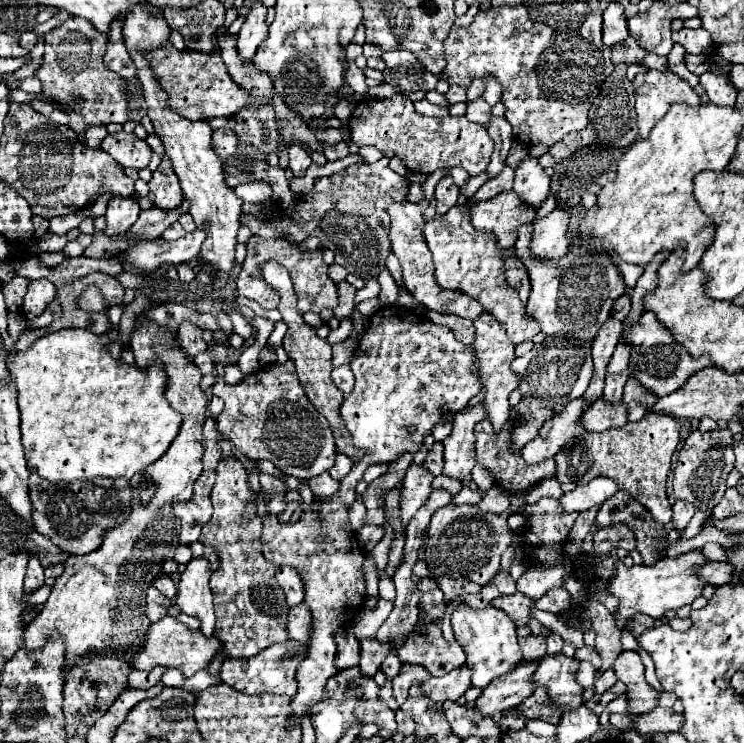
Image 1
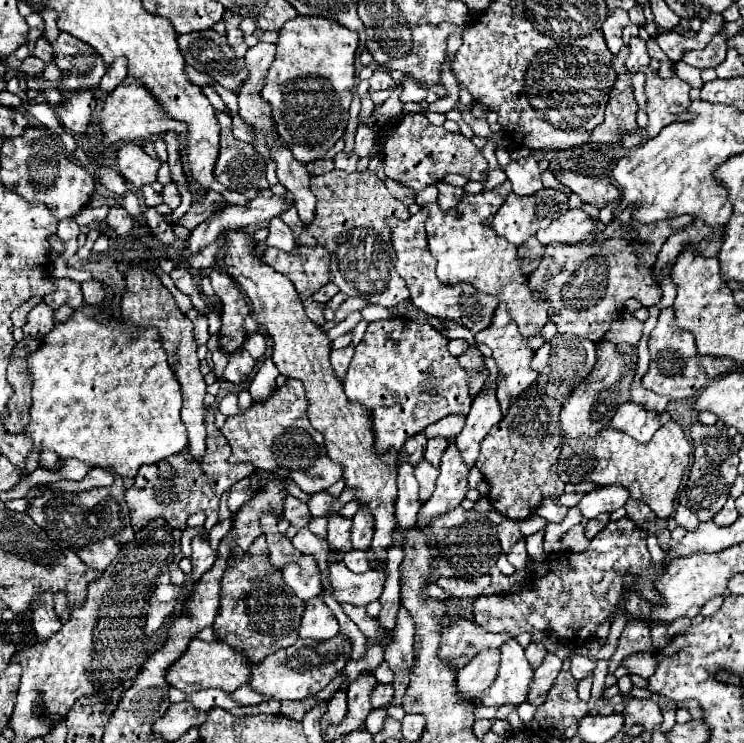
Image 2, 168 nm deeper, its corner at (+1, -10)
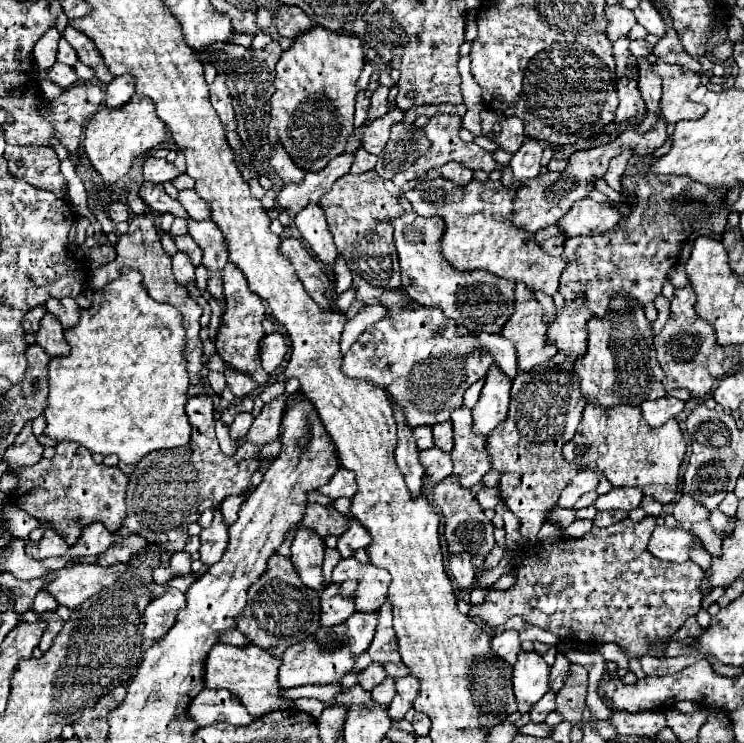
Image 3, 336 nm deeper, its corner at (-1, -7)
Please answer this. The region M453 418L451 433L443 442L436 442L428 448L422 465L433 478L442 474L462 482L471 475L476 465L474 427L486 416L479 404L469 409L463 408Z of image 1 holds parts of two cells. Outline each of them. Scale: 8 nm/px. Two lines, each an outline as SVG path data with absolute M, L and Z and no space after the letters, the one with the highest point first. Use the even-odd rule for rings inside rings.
M479 404L469 409L462 409L453 415L451 433L442 442L444 466L442 475L457 481L463 481L471 475L475 467L474 427L478 421L486 419L485 412Z
M436 442L431 448L428 448L427 456L425 457L425 466L427 472L434 477L442 474L442 469L444 466L443 459L444 448L442 442Z

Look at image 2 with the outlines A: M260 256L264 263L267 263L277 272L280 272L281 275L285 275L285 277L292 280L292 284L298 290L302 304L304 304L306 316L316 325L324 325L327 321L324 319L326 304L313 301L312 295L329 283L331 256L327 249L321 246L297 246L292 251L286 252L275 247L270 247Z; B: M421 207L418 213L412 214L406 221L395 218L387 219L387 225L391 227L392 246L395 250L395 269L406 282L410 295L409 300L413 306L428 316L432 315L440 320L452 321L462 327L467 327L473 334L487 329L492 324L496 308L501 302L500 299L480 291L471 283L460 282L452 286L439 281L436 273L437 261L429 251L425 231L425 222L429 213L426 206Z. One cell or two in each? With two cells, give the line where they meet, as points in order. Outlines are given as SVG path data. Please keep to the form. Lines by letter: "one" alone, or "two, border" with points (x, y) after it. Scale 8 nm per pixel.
A: one
B: one

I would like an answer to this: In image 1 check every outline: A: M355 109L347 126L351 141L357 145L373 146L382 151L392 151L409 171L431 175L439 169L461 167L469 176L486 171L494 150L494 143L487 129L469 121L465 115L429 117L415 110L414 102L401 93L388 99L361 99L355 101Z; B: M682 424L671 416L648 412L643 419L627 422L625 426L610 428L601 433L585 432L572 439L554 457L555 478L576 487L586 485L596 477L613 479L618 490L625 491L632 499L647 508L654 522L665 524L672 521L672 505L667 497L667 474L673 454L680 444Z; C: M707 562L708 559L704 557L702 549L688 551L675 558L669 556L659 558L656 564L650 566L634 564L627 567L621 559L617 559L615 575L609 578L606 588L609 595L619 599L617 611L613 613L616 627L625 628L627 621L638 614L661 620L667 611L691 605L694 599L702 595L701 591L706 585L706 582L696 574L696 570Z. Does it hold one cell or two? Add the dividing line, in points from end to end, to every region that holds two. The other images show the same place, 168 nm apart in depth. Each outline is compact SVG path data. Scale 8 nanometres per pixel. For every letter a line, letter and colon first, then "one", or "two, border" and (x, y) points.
A: one
B: one
C: one

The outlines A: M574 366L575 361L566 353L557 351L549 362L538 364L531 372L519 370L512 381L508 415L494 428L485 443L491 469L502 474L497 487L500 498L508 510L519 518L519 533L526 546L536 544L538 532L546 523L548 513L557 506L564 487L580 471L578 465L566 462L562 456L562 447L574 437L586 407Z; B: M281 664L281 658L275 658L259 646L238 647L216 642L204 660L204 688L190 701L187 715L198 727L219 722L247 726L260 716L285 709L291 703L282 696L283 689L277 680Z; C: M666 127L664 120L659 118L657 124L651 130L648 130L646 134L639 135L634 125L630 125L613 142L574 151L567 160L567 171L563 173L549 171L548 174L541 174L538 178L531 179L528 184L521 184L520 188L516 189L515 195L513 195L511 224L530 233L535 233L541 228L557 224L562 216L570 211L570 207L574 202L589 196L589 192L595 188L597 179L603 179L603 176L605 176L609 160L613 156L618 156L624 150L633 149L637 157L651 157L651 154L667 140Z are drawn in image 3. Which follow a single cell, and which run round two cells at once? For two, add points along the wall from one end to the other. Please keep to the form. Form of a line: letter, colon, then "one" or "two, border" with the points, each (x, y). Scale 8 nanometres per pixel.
A: one
B: two, border (204, 688), (228, 689), (254, 718)
C: one

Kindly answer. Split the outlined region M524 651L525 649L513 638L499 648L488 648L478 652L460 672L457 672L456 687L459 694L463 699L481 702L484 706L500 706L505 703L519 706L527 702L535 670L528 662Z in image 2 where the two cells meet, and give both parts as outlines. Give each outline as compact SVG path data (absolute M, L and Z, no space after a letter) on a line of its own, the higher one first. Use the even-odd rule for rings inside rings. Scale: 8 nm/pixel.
M515 638L509 639L499 649L501 660L498 675L483 694L481 703L484 706L500 706L505 703L522 705L527 702L535 670L524 654L525 649Z
M488 648L478 652L474 658L457 672L456 687L463 699L480 703L483 694L496 680L500 666L499 648Z

